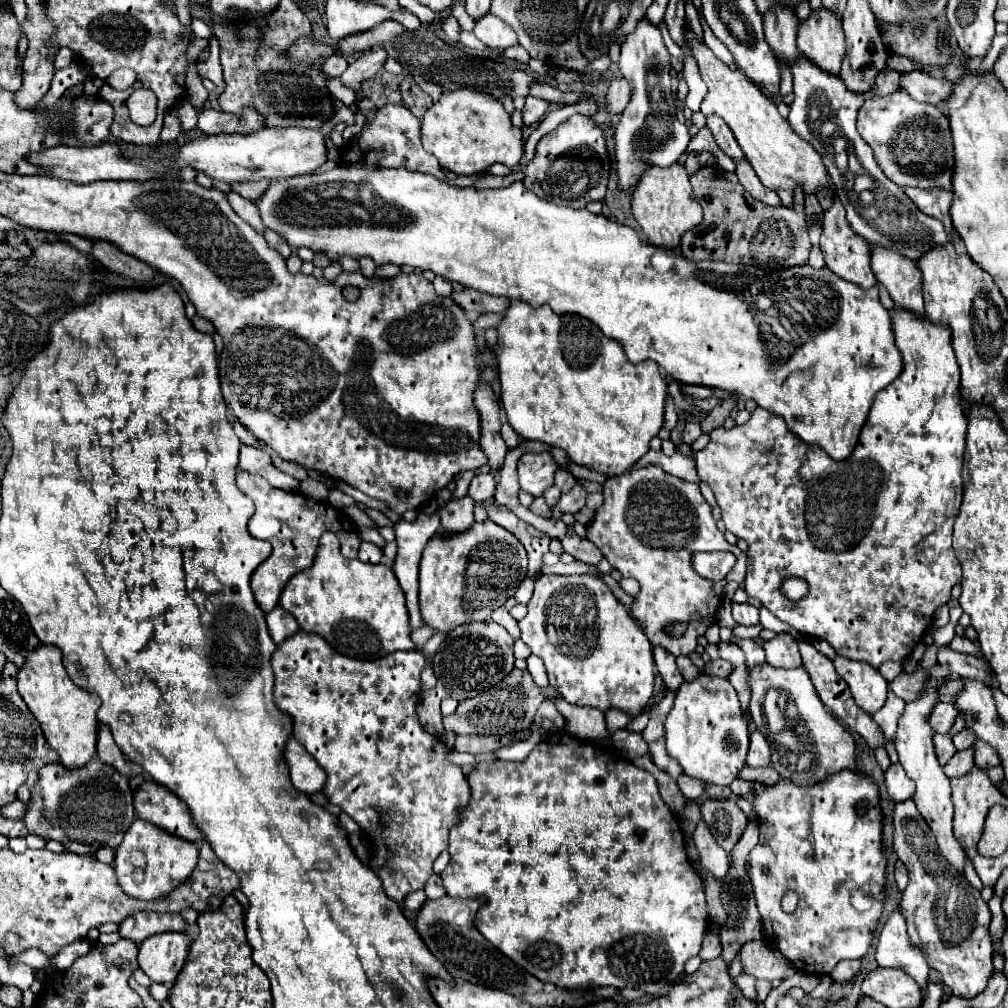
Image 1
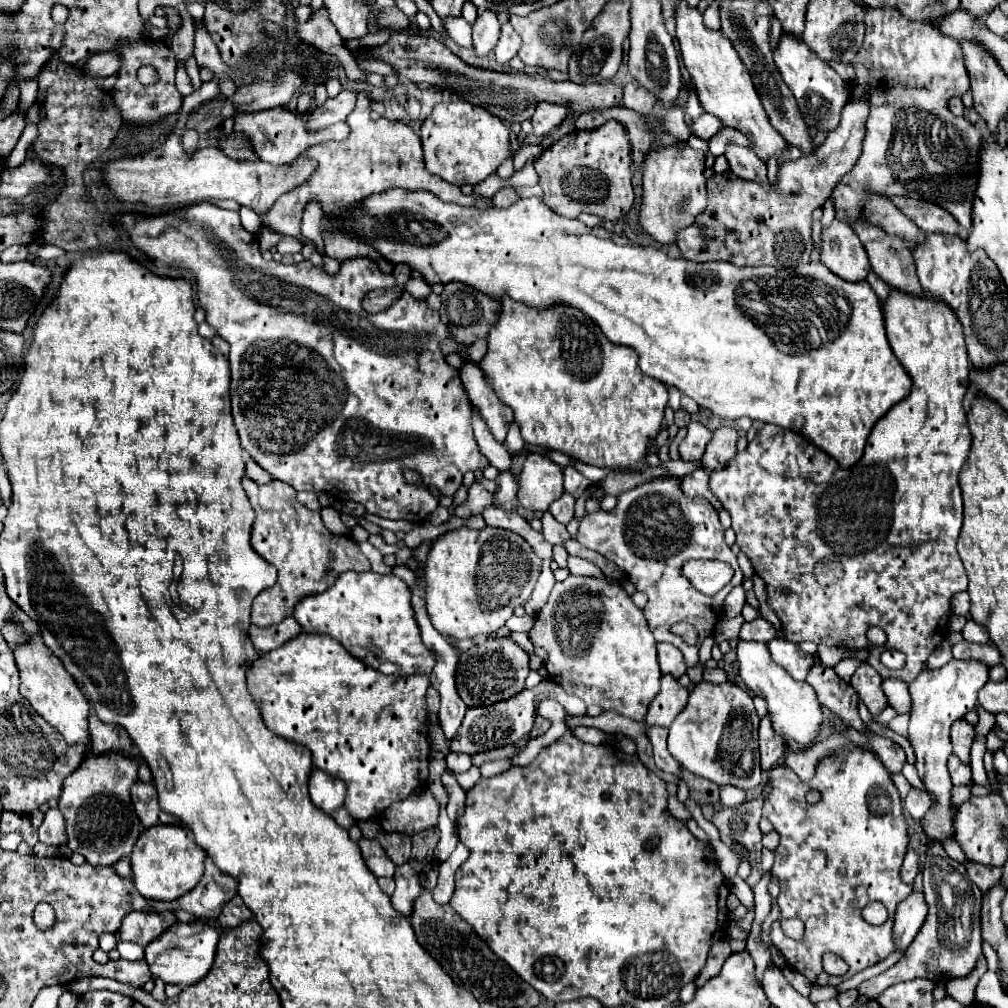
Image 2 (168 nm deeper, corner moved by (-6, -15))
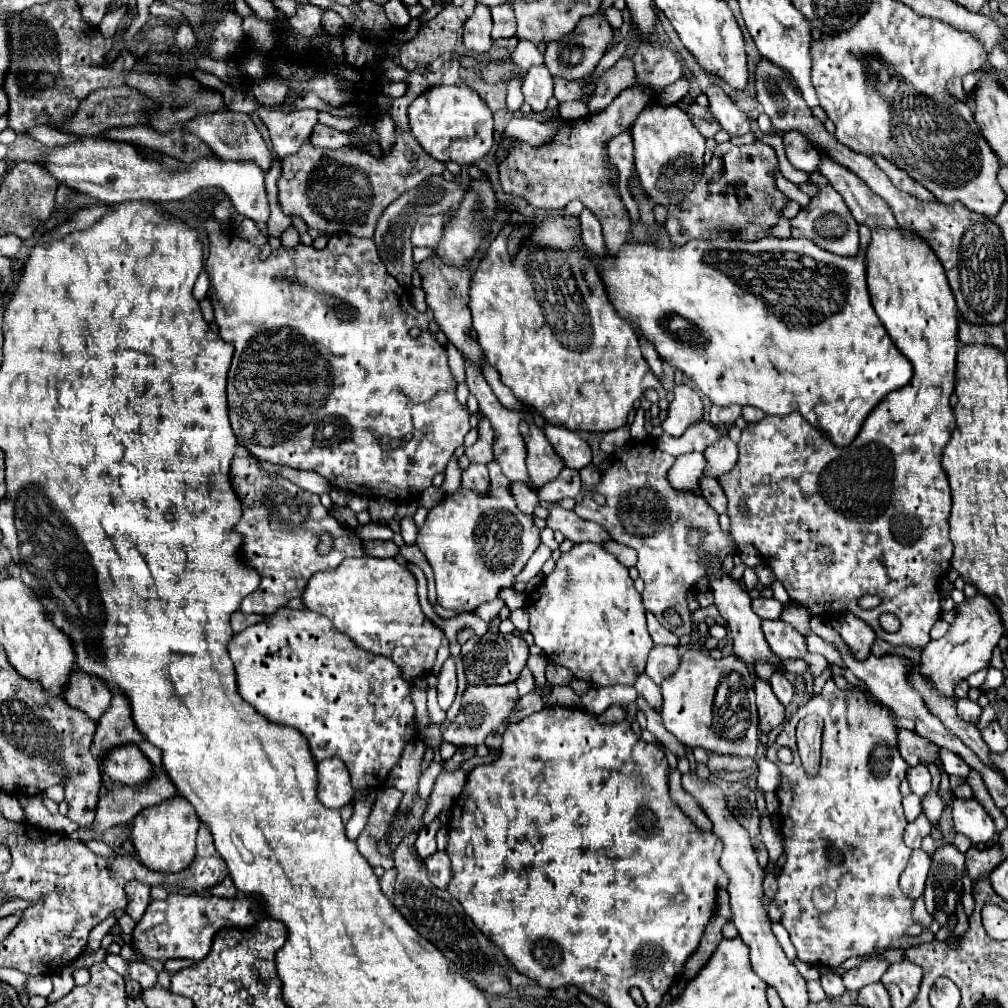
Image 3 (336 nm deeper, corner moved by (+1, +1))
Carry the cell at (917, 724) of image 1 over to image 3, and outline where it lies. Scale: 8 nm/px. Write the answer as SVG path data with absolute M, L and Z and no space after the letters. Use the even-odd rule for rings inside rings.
M975 594L973 598L959 604L957 610L959 616L951 624L949 632L939 640L931 640L921 650L921 660L917 666L919 674L931 684L931 688L947 698L955 696L955 686L959 682L967 680L971 674L989 666L991 652L997 646L999 638L1003 636L1003 624L999 620L999 614L995 612L995 606L985 596Z

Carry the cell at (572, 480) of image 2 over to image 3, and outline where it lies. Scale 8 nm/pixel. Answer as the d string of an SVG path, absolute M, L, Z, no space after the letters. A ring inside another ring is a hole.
M547 424L543 432L567 468L581 470L591 464L591 448L577 432L567 432L565 428L555 428L551 424Z

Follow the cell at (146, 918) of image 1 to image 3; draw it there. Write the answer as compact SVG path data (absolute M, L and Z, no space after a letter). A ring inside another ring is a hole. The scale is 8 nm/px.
M129 882L125 888L125 894L127 894L125 914L131 916L135 922L139 922L151 902L151 886L141 882Z

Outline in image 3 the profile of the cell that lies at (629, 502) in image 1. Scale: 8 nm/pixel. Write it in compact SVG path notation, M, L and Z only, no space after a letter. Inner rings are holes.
M631 444L629 452L615 450L613 464L601 476L601 482L597 486L597 492L605 496L605 504L601 506L597 502L593 502L589 496L585 496L583 502L573 508L573 512L583 520L597 522L599 526L605 528L605 532L611 536L611 540L615 540L619 544L625 544L625 546L629 546L637 552L637 558L639 558L637 560L637 570L639 570L639 576L645 582L645 590L641 594L645 610L655 614L655 618L659 618L661 624L667 624L665 618L663 618L663 612L667 608L675 608L683 618L683 626L673 630L673 632L681 638L681 636L691 634L691 612L689 612L689 606L687 606L687 592L695 590L697 582L701 578L705 578L705 572L707 572L707 564L703 564L705 558L711 558L715 562L725 560L733 552L735 544L733 544L731 534L721 530L719 514L707 504L707 500L703 496L699 496L695 492L677 492L669 484L667 472L673 466L673 462L675 462L675 458L671 454L661 452L659 448L655 448L651 444ZM691 530L703 530L703 546L691 546L687 542L687 536L689 536Z

